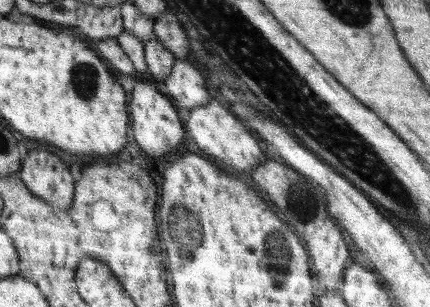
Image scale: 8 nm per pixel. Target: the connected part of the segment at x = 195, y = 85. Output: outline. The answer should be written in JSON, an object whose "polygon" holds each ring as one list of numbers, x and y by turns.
{"polygon":[[187,59,175,60,162,87,173,104,185,110,208,106,212,102,205,78]]}

